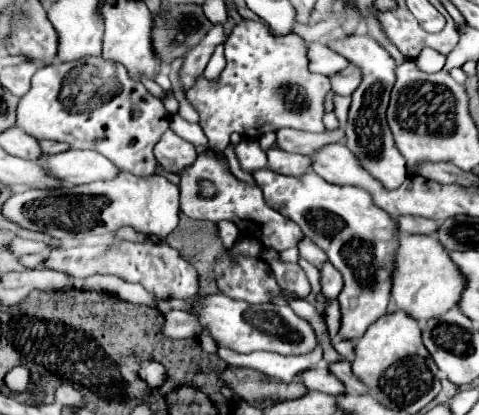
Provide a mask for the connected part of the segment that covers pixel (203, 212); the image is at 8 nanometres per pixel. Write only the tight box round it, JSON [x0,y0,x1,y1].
[178,150,302,252]

